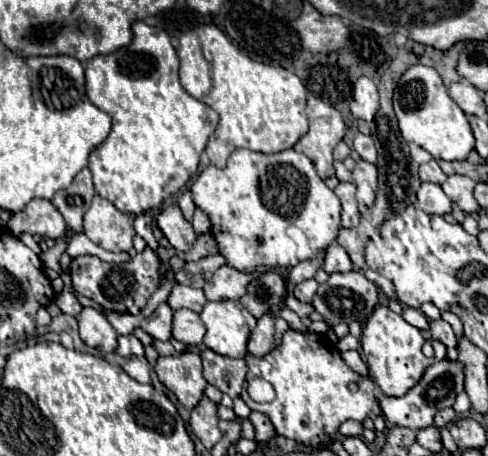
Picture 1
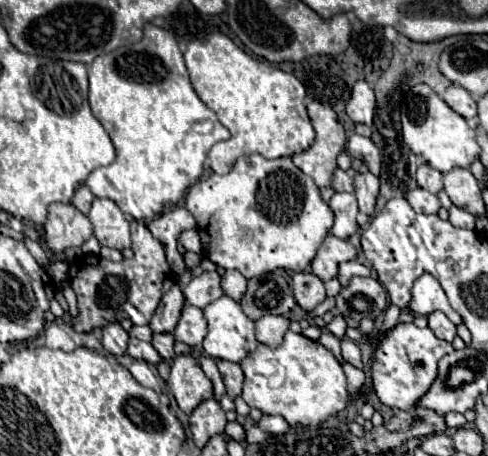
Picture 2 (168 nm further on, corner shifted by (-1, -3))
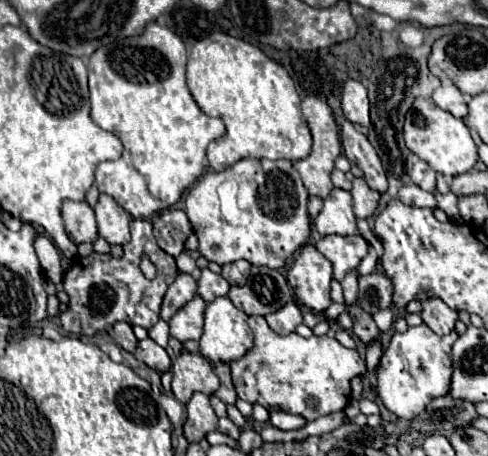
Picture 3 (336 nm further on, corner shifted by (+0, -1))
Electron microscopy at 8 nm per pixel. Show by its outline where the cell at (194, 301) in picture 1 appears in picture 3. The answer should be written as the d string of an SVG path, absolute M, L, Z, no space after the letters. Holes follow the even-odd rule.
M202 269L202 275L198 279L198 295L204 299L204 301L214 301L216 297L224 297L228 295L230 291L230 283L218 275L218 273L212 273L210 269Z

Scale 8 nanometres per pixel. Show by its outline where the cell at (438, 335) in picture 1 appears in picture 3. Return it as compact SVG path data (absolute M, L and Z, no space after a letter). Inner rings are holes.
M428 299L422 305L422 321L438 335L446 335L454 329L454 323L458 321L458 313L450 309L442 299Z

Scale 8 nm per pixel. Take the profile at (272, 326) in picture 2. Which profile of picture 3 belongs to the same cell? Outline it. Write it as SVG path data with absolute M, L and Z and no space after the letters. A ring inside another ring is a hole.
M292 301L292 303L284 305L284 309L266 315L266 321L268 321L270 329L276 331L276 333L280 333L280 335L292 333L292 331L302 323L302 311L300 311L300 305Z

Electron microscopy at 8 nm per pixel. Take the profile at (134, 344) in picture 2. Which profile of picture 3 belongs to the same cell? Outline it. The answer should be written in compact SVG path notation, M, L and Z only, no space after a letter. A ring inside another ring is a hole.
M150 337L138 343L138 347L134 351L134 357L138 361L146 363L150 369L156 369L158 373L164 373L164 371L170 369L170 357L168 357L168 353L164 351L164 347L160 347Z

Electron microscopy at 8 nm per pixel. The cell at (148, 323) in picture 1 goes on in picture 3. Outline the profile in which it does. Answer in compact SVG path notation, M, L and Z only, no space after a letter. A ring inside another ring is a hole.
M180 273L174 283L168 287L164 301L162 301L162 313L160 317L168 321L180 307L184 307L192 297L196 295L196 279L188 273Z

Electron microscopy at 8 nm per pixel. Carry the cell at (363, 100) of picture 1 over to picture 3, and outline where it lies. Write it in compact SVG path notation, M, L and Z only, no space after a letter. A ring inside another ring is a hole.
M348 79L342 91L342 111L346 115L348 121L370 127L370 117L368 117L368 95L366 95L366 87L356 81L356 79Z

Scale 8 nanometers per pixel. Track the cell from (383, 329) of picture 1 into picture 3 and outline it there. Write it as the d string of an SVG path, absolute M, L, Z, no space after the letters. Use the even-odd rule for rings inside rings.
M424 323L410 327L406 333L394 333L378 365L378 397L382 403L400 419L414 421L414 417L420 415L434 397L446 395L452 381L450 351L456 339L456 331L436 335Z

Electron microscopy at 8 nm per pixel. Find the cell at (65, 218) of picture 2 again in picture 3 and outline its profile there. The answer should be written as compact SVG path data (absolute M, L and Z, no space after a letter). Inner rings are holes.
M64 201L62 205L62 219L68 237L80 245L80 243L94 243L98 239L96 231L96 219L94 209L86 201Z

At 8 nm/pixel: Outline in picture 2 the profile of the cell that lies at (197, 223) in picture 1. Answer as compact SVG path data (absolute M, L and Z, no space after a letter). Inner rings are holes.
M177 207L173 211L163 213L161 217L153 219L147 227L149 227L151 235L165 247L165 257L167 257L169 267L177 275L181 275L187 267L181 259L181 253L177 251L177 239L181 235L181 231L197 227L197 221L193 219L193 215L189 215L189 211L185 207Z

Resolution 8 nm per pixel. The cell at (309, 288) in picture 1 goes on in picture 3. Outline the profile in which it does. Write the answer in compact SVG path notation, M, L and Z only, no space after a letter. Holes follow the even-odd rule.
M306 243L300 249L286 277L296 293L296 299L304 307L314 311L324 311L330 307L332 263L312 243Z

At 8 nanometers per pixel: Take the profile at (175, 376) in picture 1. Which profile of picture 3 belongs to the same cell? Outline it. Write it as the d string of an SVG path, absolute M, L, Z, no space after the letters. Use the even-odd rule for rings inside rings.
M182 351L174 359L172 375L174 397L182 403L188 403L196 391L212 395L220 385L218 377L212 371L212 365L202 355L192 355L188 351Z

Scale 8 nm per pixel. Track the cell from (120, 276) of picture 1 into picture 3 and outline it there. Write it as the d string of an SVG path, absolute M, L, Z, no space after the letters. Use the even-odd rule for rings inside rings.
M133 219L130 230L130 243L124 245L124 255L120 259L112 255L92 253L76 261L72 269L64 275L62 283L66 293L70 295L70 309L60 313L60 323L66 333L96 335L100 331L110 331L112 325L118 321L128 321L130 325L140 325L144 329L150 329L160 319L162 297L168 289L168 283L172 283L180 271L176 267L176 261L156 245L150 221ZM142 253L146 253L158 269L158 277L154 281L148 281L138 269Z

